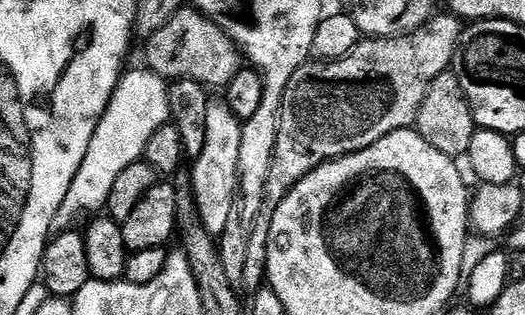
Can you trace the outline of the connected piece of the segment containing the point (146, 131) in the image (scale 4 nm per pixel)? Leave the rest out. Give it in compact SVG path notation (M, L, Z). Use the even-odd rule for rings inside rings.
M145 67L129 73L130 70L114 88L112 99L92 135L92 143L88 143L88 155L84 155L84 163L80 163L80 171L76 179L72 179L72 187L52 219L51 230L69 230L77 213L94 215L105 210L108 195L112 195L112 186L116 183L116 175L120 175L124 167L143 160L148 139L152 139L152 135L156 135L156 131L170 121L167 82Z

